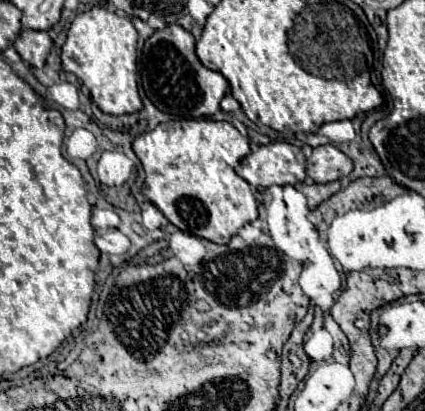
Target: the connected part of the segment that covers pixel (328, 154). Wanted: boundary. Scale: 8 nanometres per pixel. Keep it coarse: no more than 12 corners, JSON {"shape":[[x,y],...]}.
{"shape":[[330,143],[306,161],[314,183],[350,175],[352,159]]}

